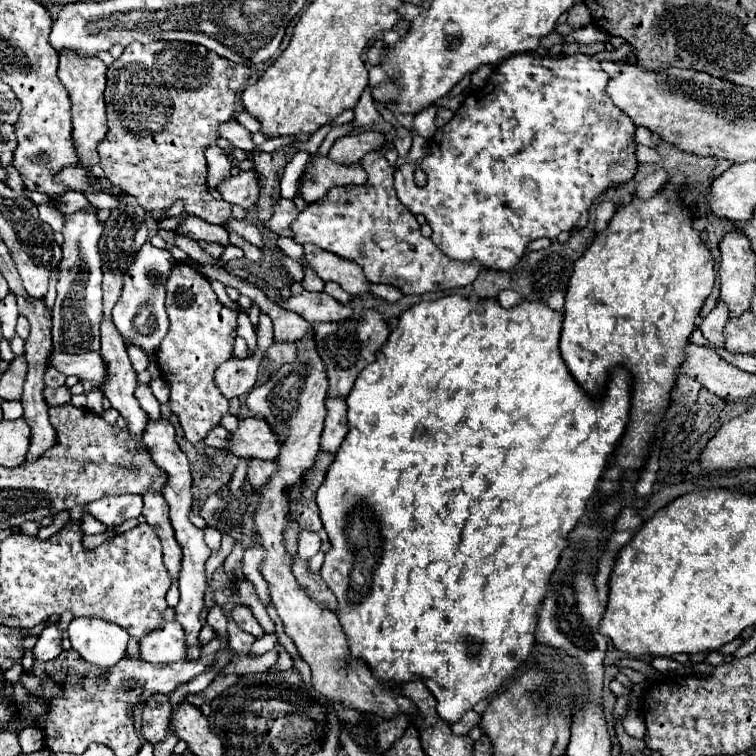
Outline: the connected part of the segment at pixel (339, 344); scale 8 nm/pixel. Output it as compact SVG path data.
M366 311L360 321L340 321L340 323L316 323L314 339L316 351L322 357L328 375L328 395L326 397L348 397L358 373L376 361L376 353L386 343L390 331L378 311Z

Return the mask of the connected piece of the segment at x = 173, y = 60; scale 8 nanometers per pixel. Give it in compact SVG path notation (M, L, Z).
M154 41L150 45L130 43L124 53L108 67L106 111L108 133L98 143L100 167L106 179L120 191L138 199L146 211L170 209L176 201L184 203L184 213L196 215L208 223L226 227L232 217L232 205L216 201L206 185L204 149L216 141L216 127L234 117L236 93L250 79L250 67L232 63L202 45L182 41Z

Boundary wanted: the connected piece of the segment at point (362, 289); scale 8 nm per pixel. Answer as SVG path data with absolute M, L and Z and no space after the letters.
M312 243L304 245L304 263L302 265L314 269L320 279L338 283L350 295L364 295L370 291L370 283L368 283L368 279L364 279L360 267L356 263L336 257L334 253L324 251Z

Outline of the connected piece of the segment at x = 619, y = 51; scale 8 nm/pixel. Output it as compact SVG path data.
M624 43L624 45L611 52L600 52L593 55L592 57L594 57L594 59L596 59L598 62L601 62L603 60L617 62L622 61L624 58L627 58L627 55L633 54L633 48L630 45L628 45L628 43Z

